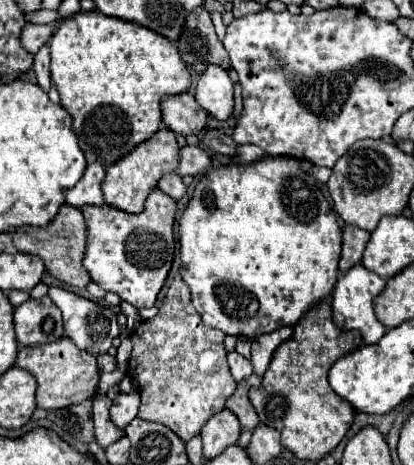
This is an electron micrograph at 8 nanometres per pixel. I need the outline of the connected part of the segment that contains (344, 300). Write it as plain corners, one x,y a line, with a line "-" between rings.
354,265
354,269
350,269
350,273
342,275
336,283
336,289
332,295
334,323
344,331
358,329
362,333
366,345
378,343
382,339
382,335
386,333
386,327
374,315
374,299
384,291
384,287
386,287
386,281
376,277
376,273
370,273
364,265

